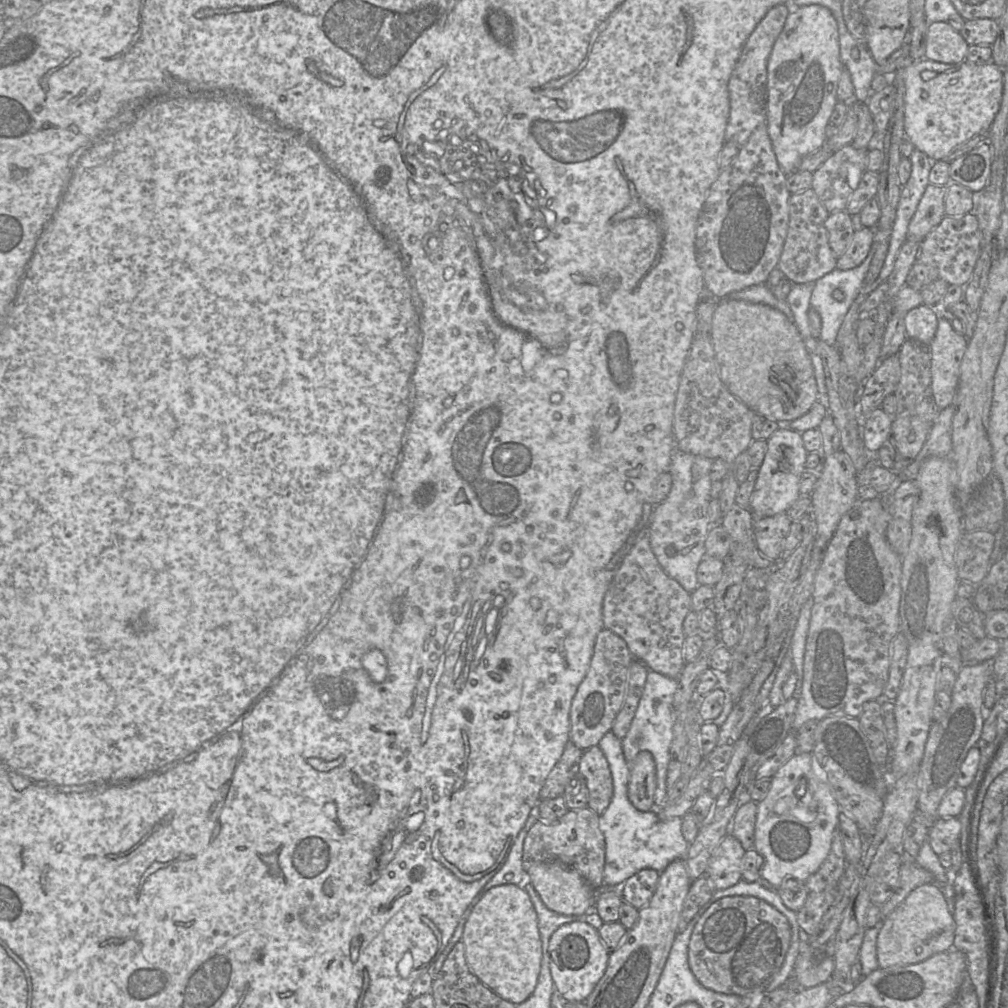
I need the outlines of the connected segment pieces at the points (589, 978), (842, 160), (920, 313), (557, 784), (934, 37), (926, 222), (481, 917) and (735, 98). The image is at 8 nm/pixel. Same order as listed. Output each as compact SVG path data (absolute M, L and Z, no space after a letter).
M583 921L561 925L549 940L549 963L555 990L567 1002L584 1002L592 993L607 968L610 950L602 942L598 930Z
M849 144L832 153L813 172L811 188L829 213L846 211L848 201L865 171L867 171L867 150L856 149Z
M920 305L904 315L906 337L922 345L930 345L938 327L938 310Z
M568 741L564 750L555 763L542 788L539 792L539 800L551 799L563 795L568 781L579 773L579 762L583 750L578 748L573 742Z
M948 22L928 24L925 58L947 64L961 63L966 60L968 46Z
M929 184L910 220L907 239L921 242L943 219L946 186Z
M503 884L487 890L468 917L461 940L469 968L485 986L515 1005L530 997L540 973L542 942L537 913L523 888Z
M780 4L768 10L747 38L728 81L729 117L725 128L725 142L743 146L752 132L766 122L767 88L766 67L773 44L783 29L791 11L788 4Z

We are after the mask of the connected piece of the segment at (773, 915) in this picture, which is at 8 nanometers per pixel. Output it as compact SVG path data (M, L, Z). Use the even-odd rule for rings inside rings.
M726 896L713 902L697 921L688 946L689 967L707 989L745 997L766 991L780 971L791 943L791 926L775 907L753 896Z

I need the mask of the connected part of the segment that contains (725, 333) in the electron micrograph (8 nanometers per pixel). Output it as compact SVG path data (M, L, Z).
M728 298L718 300L712 318L711 338L718 374L727 390L756 415L781 425L787 425L807 413L818 401L818 390L804 338L795 322L791 322L781 311L767 305Z

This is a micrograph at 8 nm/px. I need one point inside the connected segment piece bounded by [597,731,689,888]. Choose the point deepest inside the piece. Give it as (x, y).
(634, 840)

